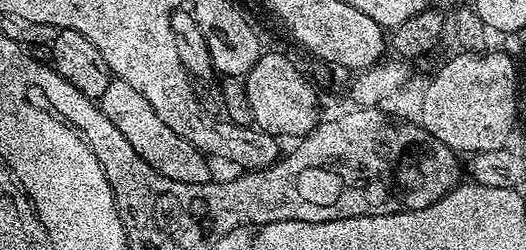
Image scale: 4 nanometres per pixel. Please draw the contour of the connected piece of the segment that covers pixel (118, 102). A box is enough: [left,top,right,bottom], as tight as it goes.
[99,78,210,185]

